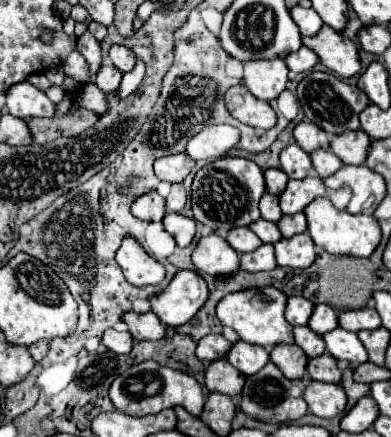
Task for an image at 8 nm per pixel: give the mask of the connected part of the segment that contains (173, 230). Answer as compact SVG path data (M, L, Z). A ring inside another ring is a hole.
M166 213L162 223L164 223L164 229L176 239L178 247L186 247L194 239L194 233L196 233L194 219L184 217L180 213Z

